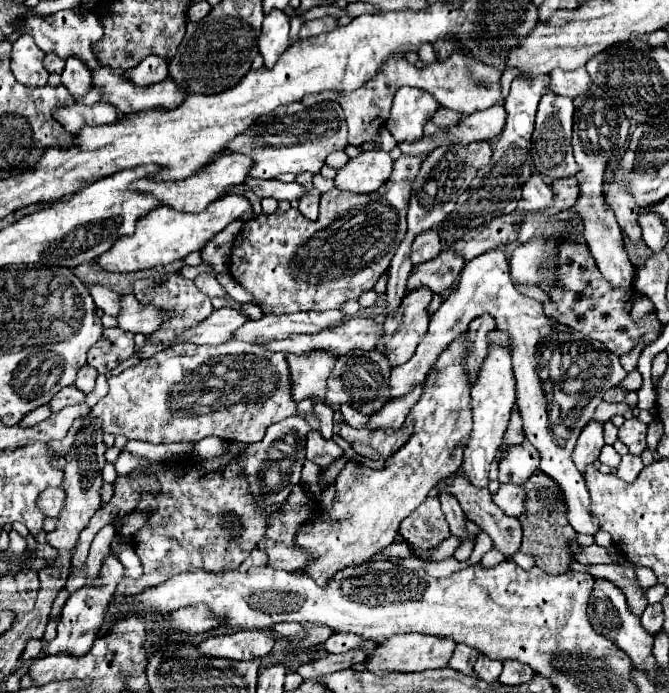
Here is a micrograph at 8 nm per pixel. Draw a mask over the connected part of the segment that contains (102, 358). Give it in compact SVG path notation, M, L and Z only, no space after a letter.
M104 329L98 343L88 351L88 363L98 373L110 373L120 361L134 353L134 333L122 329Z

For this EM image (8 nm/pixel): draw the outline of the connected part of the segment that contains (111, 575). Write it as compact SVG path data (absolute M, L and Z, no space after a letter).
M108 555L102 561L100 573L96 579L92 579L90 583L86 583L84 587L80 587L78 591L74 591L70 595L70 599L64 605L62 611L62 619L58 623L58 637L54 641L50 641L44 649L46 655L56 655L56 653L70 653L76 657L82 657L94 643L94 639L98 637L102 623L104 623L104 615L108 611L108 605L114 597L116 585L124 579L124 567L120 563L120 559L116 555Z

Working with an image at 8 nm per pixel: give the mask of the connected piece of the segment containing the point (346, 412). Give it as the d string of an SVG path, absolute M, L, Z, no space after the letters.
M348 403L340 405L340 411L342 411L342 415L344 415L344 421L346 421L348 425L352 425L354 429L362 429L362 425L366 425L366 423L370 421L370 415L362 415L362 413L356 411L354 407L350 407Z

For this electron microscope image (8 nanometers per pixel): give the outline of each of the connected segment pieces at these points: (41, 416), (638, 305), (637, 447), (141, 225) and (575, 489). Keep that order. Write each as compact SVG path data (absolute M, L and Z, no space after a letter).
M44 405L44 407L38 407L38 409L34 409L32 413L28 413L28 415L20 421L20 425L22 425L22 427L32 427L32 425L38 425L40 421L44 421L44 419L48 419L48 417L50 417L50 407Z
M640 297L640 299L634 303L632 317L634 317L634 319L638 319L638 317L646 317L650 311L652 311L652 301L650 301L648 297Z
M628 419L620 427L620 441L628 445L632 455L640 455L646 449L646 425L638 419Z
M238 195L220 197L218 201L210 203L210 207L206 207L202 213L180 213L170 207L156 207L152 213L146 213L146 217L136 221L134 235L126 235L114 241L114 245L106 253L102 253L102 257L98 257L94 265L98 269L116 271L116 273L168 265L176 259L184 259L192 251L200 251L208 239L212 239L216 233L220 233L226 225L236 221L246 211L252 211L250 201Z
M502 249L482 253L464 265L460 285L432 315L430 327L418 343L414 357L406 365L392 369L388 399L394 401L410 393L414 385L422 383L440 353L458 335L468 331L472 319L486 313L494 317L498 329L514 339L512 365L516 377L516 403L524 421L526 441L530 441L540 453L540 471L554 479L562 489L566 515L574 531L596 535L600 531L600 521L592 515L590 493L570 455L580 431L588 425L596 407L602 403L602 395L618 385L628 373L622 369L620 359L614 357L614 353L610 353L602 343L590 341L588 337L582 337L582 333L558 325L558 321L548 319L542 313L542 305L536 299L528 299L518 293L510 281L508 261Z

